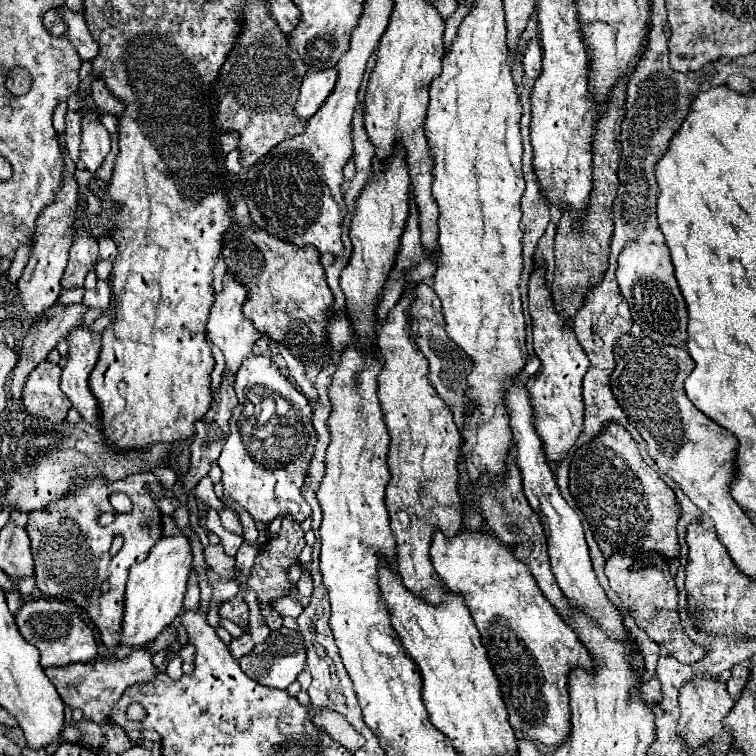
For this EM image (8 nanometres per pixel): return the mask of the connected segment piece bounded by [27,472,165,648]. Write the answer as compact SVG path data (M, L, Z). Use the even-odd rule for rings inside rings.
M151 472L129 474L123 480L115 482L103 478L77 478L71 486L71 492L63 496L63 500L49 504L45 510L29 512L27 534L31 538L37 588L47 598L67 598L87 610L107 648L119 644L123 596L129 568L147 558L147 552L157 544L157 540L163 538L159 512L159 500L163 496L165 488ZM145 484L149 484L149 488L145 488ZM113 492L125 492L133 502L133 510L129 514L115 512L115 522L111 526L99 526L97 516L103 512L113 512L113 506L109 504L109 494ZM143 522L151 522L153 526L141 528ZM115 534L121 534L125 538L125 544L115 556L111 556L109 546ZM105 580L109 580L111 588L103 594L101 584Z

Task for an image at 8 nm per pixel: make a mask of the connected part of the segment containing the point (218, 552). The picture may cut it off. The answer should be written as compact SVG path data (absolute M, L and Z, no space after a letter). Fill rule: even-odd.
M207 546L204 549L205 562L217 572L220 577L229 580L235 577L235 558L223 552L223 546Z

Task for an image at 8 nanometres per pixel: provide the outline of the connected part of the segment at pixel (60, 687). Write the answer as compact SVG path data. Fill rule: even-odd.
M137 648L133 650L127 658L123 660L101 660L101 662L87 662L87 664L71 664L65 668L47 668L45 674L49 676L49 680L55 684L57 692L61 694L61 698L65 700L65 704L69 704L71 708L79 708L83 710L83 716L87 720L93 720L97 724L105 722L113 704L123 696L123 692L131 686L131 684L143 684L147 680L153 680L159 670L153 664L153 654L147 648Z

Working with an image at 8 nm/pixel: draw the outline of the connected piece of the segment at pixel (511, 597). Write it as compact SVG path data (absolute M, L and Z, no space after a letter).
M461 528L451 540L443 532L435 532L431 560L445 586L465 594L465 604L501 680L511 726L545 746L563 744L571 718L567 674L577 666L593 666L577 634L543 600L543 592L539 592L529 568L515 560L511 548L501 544L491 532L467 532L467 528Z

